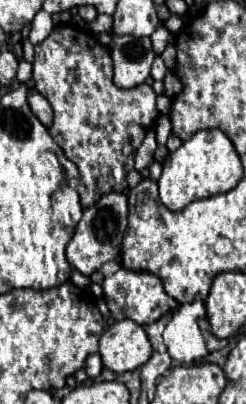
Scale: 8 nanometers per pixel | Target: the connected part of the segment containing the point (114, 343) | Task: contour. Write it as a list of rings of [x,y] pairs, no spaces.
[[[122,319],[102,333],[98,353],[106,369],[126,373],[142,367],[150,359],[152,345],[146,337],[146,331],[138,323]]]

